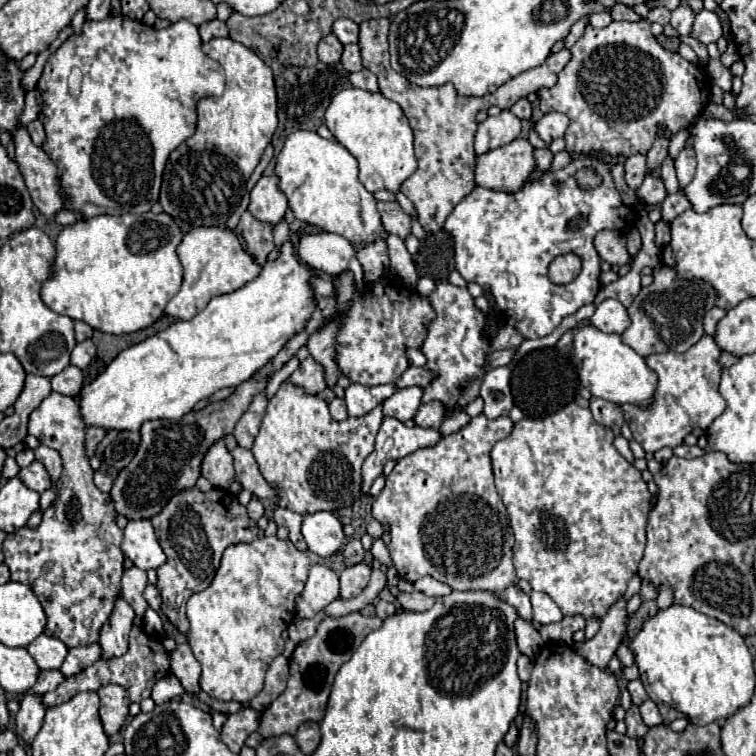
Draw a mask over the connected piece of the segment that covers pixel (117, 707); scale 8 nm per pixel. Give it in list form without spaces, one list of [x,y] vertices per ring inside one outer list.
[[[107,684],[107,686],[101,686],[97,690],[99,698],[101,698],[101,722],[103,722],[103,728],[105,728],[105,734],[107,736],[113,736],[121,730],[121,726],[125,724],[125,718],[127,718],[127,706],[129,706],[129,696],[127,696],[127,690],[119,684]]]

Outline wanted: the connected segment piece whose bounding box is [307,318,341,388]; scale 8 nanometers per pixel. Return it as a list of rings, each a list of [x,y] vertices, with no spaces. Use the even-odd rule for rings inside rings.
[[[339,318],[333,322],[327,322],[321,330],[317,330],[315,334],[311,334],[307,348],[311,352],[311,356],[325,368],[325,382],[327,388],[333,388],[341,376],[339,368],[337,368],[337,360],[335,360],[335,334],[339,328]]]

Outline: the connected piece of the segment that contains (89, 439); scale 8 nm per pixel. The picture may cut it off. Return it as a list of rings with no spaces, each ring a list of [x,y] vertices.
[[[95,426],[87,428],[87,432],[85,432],[85,454],[87,454],[87,458],[93,458],[95,448],[103,440],[103,436],[105,436],[103,428],[95,428]]]

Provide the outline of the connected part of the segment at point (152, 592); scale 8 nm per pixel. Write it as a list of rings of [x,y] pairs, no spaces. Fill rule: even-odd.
[[[147,586],[145,588],[145,600],[147,600],[147,604],[155,610],[155,612],[159,612],[159,608],[161,608],[161,594],[159,594],[159,590],[157,590],[157,586]]]

